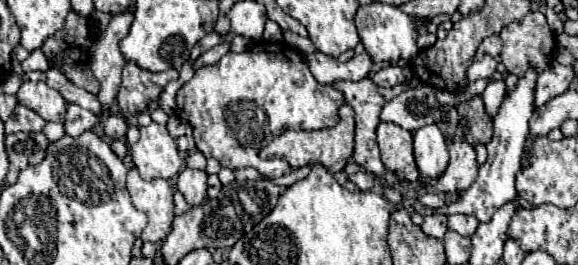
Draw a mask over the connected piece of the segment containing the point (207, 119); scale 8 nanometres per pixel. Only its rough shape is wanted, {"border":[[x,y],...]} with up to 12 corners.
{"border":[[286,42],[198,68],[178,90],[196,148],[266,178],[284,130],[338,124],[344,96]]}

